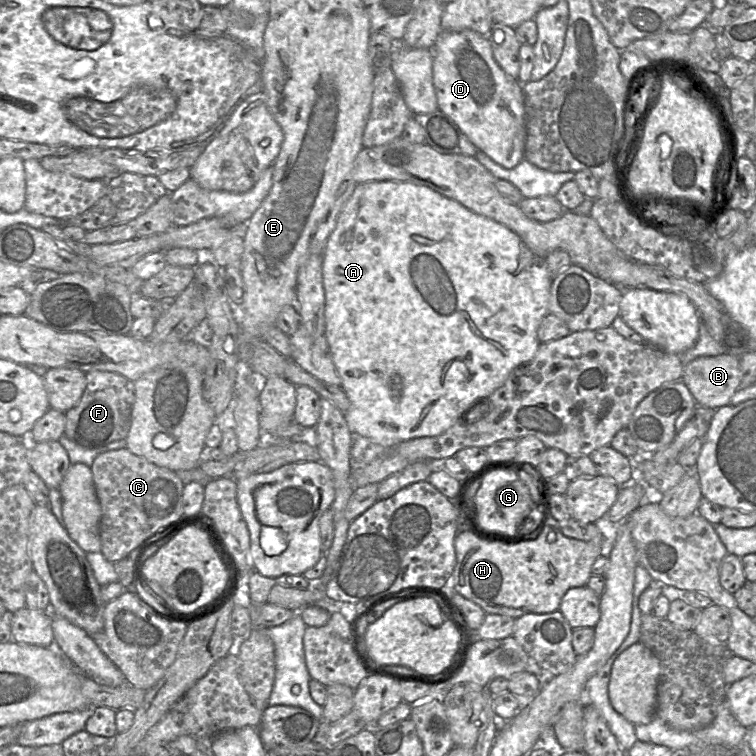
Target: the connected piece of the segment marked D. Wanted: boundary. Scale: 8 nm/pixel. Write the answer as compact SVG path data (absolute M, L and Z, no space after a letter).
M442 30L432 48L433 84L438 109L449 116L463 134L495 163L512 169L525 159L526 123L524 93L520 82L505 73L495 61L487 36L473 30Z

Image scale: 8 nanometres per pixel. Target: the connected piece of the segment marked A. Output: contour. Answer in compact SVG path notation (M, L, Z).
M396 181L357 184L327 239L322 278L325 292L325 337L336 371L342 380L341 387L350 400L349 410L344 413L345 420L354 436L366 437L386 448L410 439L442 434L456 422L463 420L464 414L477 402L488 398L502 386L515 368L529 362L540 346L537 331L542 319L549 313L552 285L545 257L532 252L507 227L470 211L429 187Z

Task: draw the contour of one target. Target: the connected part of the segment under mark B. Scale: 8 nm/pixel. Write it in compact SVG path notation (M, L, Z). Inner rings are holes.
M725 353L718 356L698 357L683 366L681 381L686 385L698 406L719 409L730 405L730 400L740 388L740 356Z

